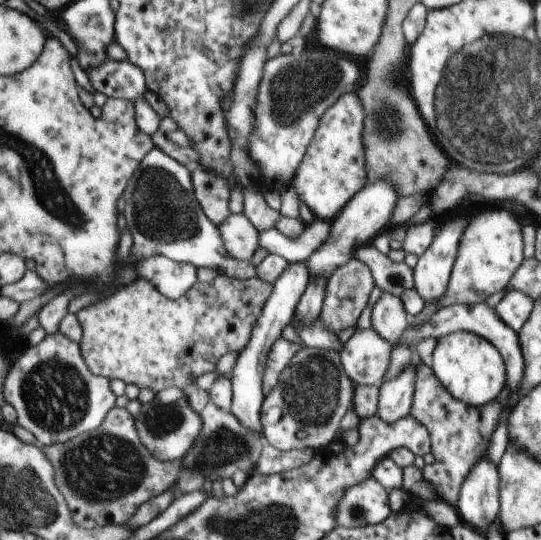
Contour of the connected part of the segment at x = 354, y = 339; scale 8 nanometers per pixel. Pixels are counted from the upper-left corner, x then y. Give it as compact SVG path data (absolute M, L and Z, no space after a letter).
M371 327L366 330L357 328L339 354L343 369L355 385L376 385L379 388L384 383L382 379L392 351L393 344Z

